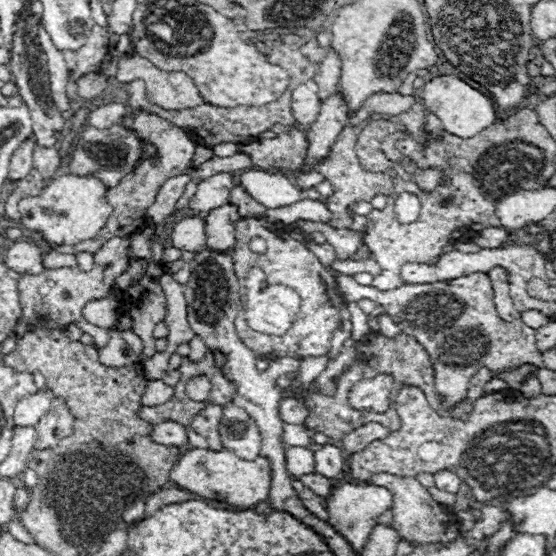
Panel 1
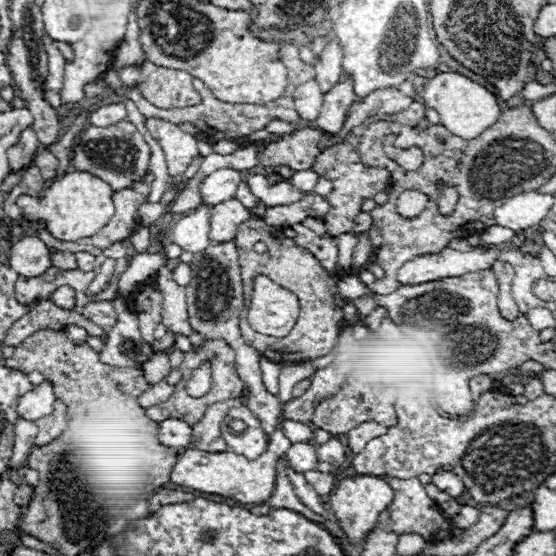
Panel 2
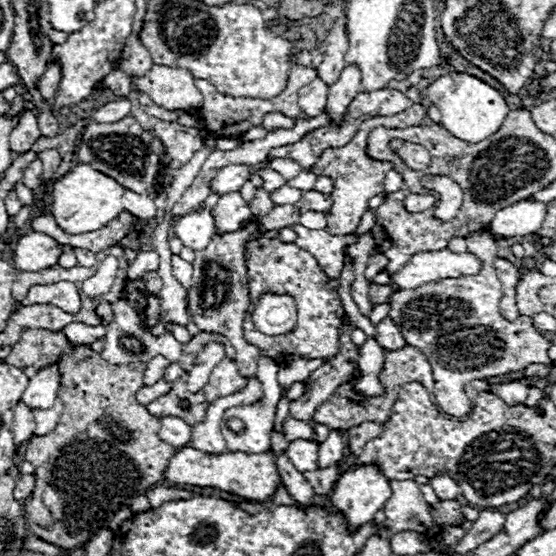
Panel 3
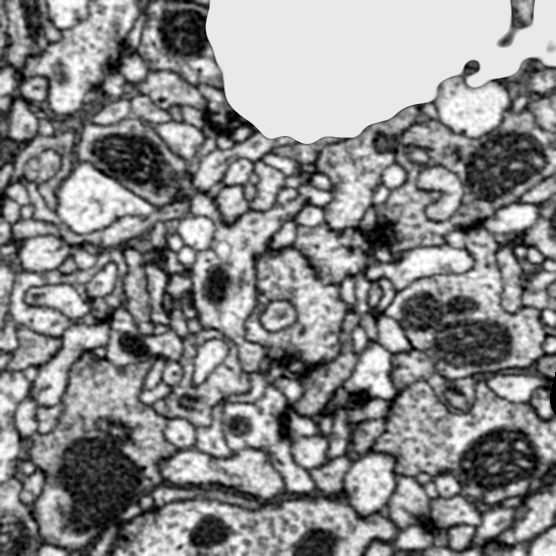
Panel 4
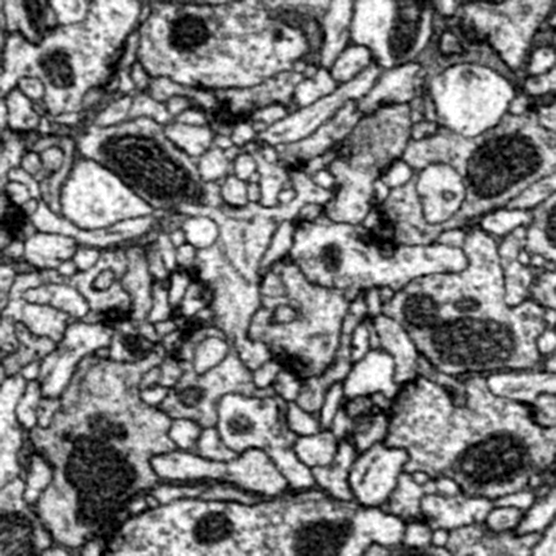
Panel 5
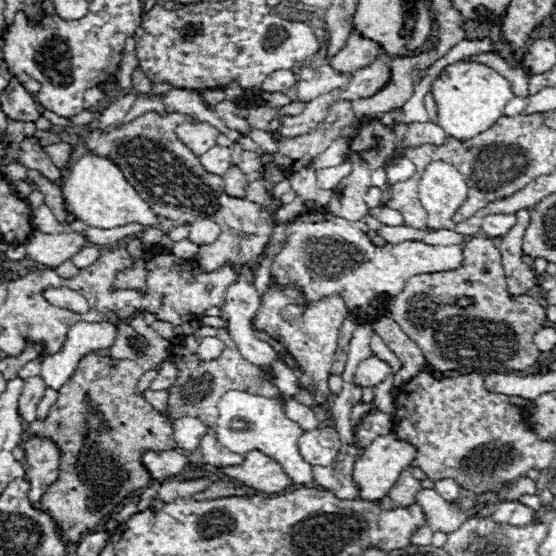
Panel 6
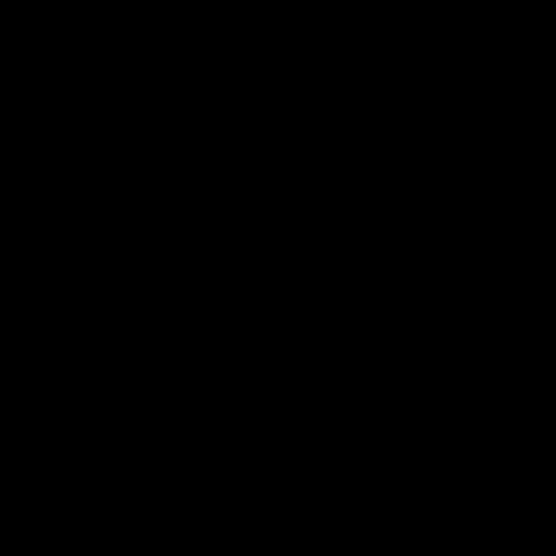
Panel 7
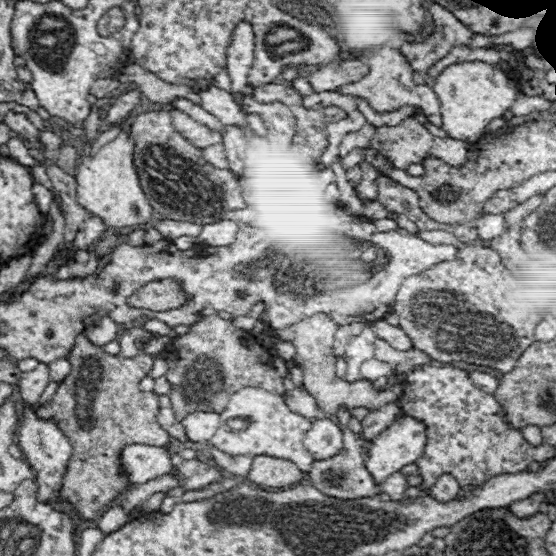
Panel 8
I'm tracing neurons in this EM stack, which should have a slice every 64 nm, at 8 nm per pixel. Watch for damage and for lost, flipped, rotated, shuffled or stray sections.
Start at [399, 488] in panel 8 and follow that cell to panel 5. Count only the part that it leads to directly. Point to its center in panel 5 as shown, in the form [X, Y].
[405, 502]

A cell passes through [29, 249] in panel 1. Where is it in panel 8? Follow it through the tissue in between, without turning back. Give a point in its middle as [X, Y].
[91, 231]

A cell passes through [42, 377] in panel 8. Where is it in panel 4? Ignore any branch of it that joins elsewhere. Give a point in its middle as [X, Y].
[26, 415]

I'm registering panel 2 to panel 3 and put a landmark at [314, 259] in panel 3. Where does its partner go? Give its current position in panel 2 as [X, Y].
[314, 258]

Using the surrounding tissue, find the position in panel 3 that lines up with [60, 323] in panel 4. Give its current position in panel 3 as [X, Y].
[59, 320]

